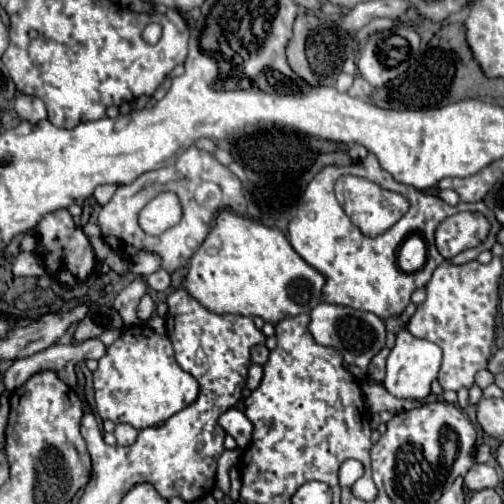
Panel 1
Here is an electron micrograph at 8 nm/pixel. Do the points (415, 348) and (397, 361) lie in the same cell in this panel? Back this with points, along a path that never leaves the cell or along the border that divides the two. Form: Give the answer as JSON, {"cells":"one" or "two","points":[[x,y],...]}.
{"cells":"one","points":[[403,357],[399,362]]}

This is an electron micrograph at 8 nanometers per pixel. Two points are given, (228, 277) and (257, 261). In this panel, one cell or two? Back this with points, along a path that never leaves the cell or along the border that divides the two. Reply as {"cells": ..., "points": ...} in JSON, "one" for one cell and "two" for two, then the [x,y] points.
{"cells":"one","points":[[239,282],[240,272]]}

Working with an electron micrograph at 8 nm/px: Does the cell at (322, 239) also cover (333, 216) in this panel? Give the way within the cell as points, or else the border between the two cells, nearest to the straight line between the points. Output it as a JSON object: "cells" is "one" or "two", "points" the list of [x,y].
{"cells":"one","points":[[329,230]]}

